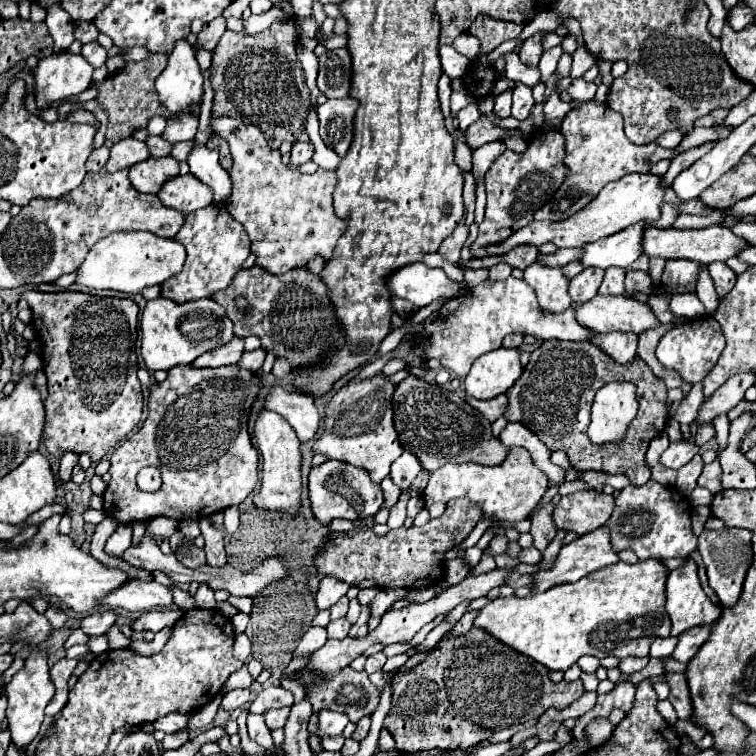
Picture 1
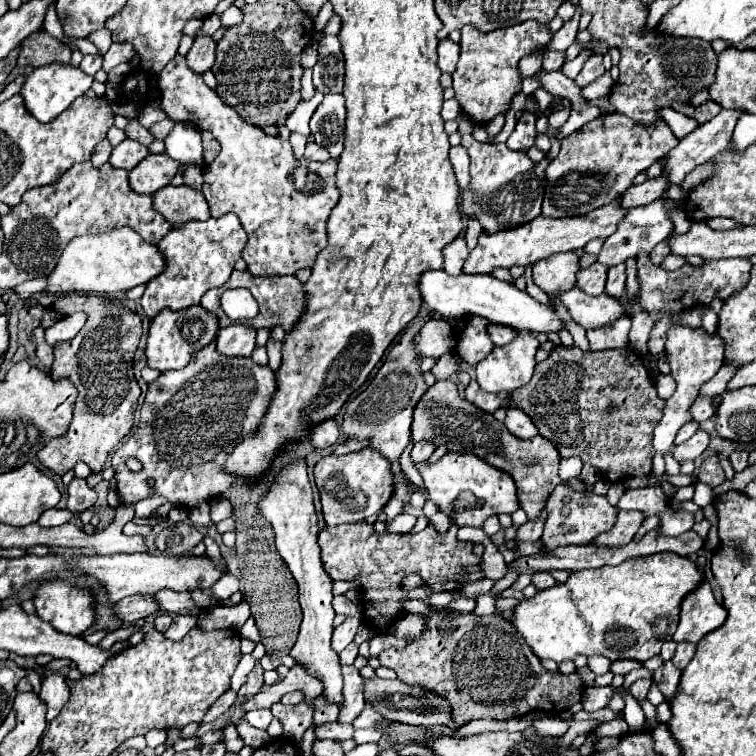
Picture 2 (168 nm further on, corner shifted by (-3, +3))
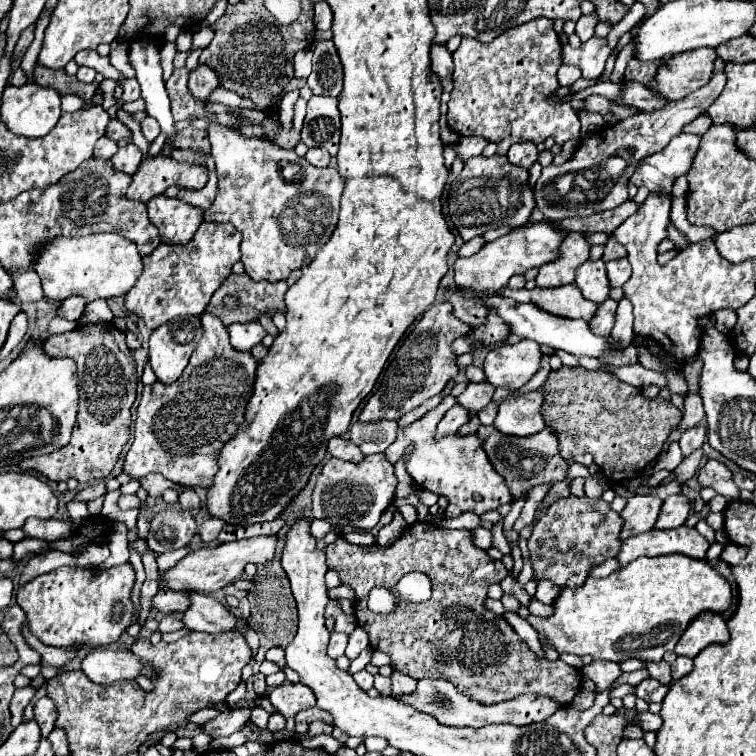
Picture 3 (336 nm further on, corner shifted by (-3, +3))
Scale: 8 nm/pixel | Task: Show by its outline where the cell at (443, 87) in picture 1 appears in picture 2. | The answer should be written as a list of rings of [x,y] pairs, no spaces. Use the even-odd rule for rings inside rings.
[[[454,98],[452,100],[444,100],[444,106],[442,106],[442,118],[444,120],[456,120],[460,112],[462,112],[462,108]]]

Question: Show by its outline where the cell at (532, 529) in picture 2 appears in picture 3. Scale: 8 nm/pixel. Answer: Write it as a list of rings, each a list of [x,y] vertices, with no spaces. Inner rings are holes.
[[[570,480],[556,482],[556,484],[552,486],[552,490],[548,492],[548,496],[544,498],[544,506],[548,508],[552,502],[556,502],[556,500],[560,500],[560,498],[566,498],[566,496],[570,496]]]

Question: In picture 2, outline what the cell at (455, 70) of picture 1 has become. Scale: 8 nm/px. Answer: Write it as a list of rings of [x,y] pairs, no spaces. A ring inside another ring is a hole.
[[[440,40],[438,44],[438,68],[442,72],[454,72],[456,70],[456,62],[460,56],[460,46],[452,40]]]

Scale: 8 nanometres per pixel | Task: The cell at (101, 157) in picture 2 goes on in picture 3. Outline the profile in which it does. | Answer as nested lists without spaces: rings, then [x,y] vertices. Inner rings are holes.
[[[102,136],[98,142],[96,142],[96,148],[94,148],[94,156],[96,158],[110,158],[112,154],[116,154],[118,150],[118,144],[114,140],[108,140],[106,136]]]

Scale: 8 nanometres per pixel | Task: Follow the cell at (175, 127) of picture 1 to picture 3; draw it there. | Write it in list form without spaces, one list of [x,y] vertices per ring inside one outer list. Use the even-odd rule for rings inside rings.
[[[146,116],[146,118],[140,122],[140,126],[142,126],[142,134],[144,134],[144,138],[146,138],[148,142],[152,142],[152,140],[160,134],[158,122],[156,122],[154,118],[150,118],[150,116]]]

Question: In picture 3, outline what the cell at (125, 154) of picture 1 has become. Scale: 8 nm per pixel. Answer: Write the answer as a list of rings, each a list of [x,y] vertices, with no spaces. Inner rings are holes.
[[[132,142],[126,144],[126,146],[122,146],[122,148],[112,156],[114,168],[120,170],[120,172],[124,172],[124,174],[130,174],[130,176],[138,170],[140,162],[142,162],[142,152],[140,152]]]

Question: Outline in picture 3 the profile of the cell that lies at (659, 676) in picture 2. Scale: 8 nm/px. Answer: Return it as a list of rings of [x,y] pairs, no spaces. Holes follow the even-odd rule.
[[[660,660],[660,662],[646,662],[646,668],[650,672],[652,678],[660,680],[662,684],[670,684],[672,678],[670,678],[670,664],[666,660]]]

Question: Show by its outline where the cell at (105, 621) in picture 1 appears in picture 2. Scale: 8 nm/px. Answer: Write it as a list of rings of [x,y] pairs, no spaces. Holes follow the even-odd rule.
[[[128,596],[118,604],[114,604],[112,610],[124,624],[134,624],[140,618],[158,612],[158,604],[154,602],[152,596]]]

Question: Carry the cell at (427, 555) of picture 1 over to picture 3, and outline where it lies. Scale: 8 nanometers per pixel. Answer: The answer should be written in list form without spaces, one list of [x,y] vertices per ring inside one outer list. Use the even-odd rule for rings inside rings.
[[[414,522],[402,532],[402,536],[392,546],[386,548],[382,546],[360,548],[348,544],[344,538],[338,538],[326,550],[326,563],[338,572],[342,584],[350,584],[350,588],[356,592],[356,620],[368,632],[372,649],[388,654],[402,674],[408,674],[412,678],[442,676],[444,680],[450,680],[458,690],[462,690],[462,694],[470,696],[480,704],[496,704],[512,700],[526,692],[534,692],[544,696],[556,696],[556,702],[560,702],[562,706],[570,706],[572,698],[578,694],[582,686],[582,676],[576,668],[564,664],[562,660],[550,662],[546,658],[538,658],[508,622],[498,622],[500,618],[486,610],[484,602],[488,598],[488,586],[500,584],[508,576],[508,572],[502,562],[492,560],[484,550],[472,544],[470,530],[440,530],[430,522]],[[414,570],[424,572],[430,578],[432,582],[430,600],[420,604],[406,602],[406,610],[396,610],[394,614],[388,616],[374,614],[368,610],[366,600],[368,592],[374,586],[386,584],[386,588],[394,592],[398,580]]]

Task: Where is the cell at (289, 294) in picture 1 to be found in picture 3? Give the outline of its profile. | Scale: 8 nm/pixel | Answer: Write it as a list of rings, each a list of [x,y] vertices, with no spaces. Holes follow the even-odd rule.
[[[230,274],[228,280],[218,288],[218,292],[212,296],[206,312],[216,314],[224,326],[230,326],[234,322],[250,322],[258,320],[260,312],[268,312],[270,316],[278,310],[284,310],[284,294],[288,286],[286,282],[254,282],[246,274]],[[234,296],[240,304],[234,310],[226,310],[224,298]]]

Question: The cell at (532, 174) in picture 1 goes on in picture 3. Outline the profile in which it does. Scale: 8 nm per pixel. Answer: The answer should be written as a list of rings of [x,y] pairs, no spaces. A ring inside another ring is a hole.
[[[474,156],[464,164],[460,176],[452,178],[448,190],[450,220],[454,222],[462,240],[466,242],[492,228],[524,226],[534,206],[534,192],[528,186],[528,172],[524,168],[516,168],[514,164],[510,164],[506,156]]]

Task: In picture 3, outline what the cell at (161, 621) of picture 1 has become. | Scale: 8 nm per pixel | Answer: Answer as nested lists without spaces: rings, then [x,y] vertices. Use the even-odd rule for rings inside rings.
[[[168,614],[166,618],[162,618],[160,620],[160,632],[174,632],[174,630],[182,630],[184,628],[184,622],[178,618],[178,616],[174,616],[174,614]]]

